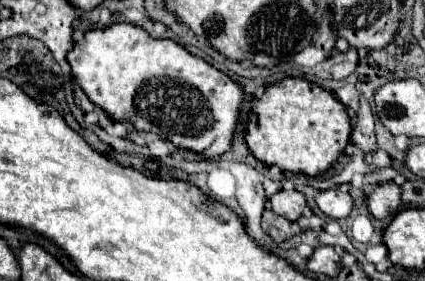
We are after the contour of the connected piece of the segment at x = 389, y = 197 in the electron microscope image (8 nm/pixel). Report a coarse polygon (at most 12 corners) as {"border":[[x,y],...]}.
{"border":[[395,182],[377,184],[365,196],[377,220],[397,214],[401,206]]}

